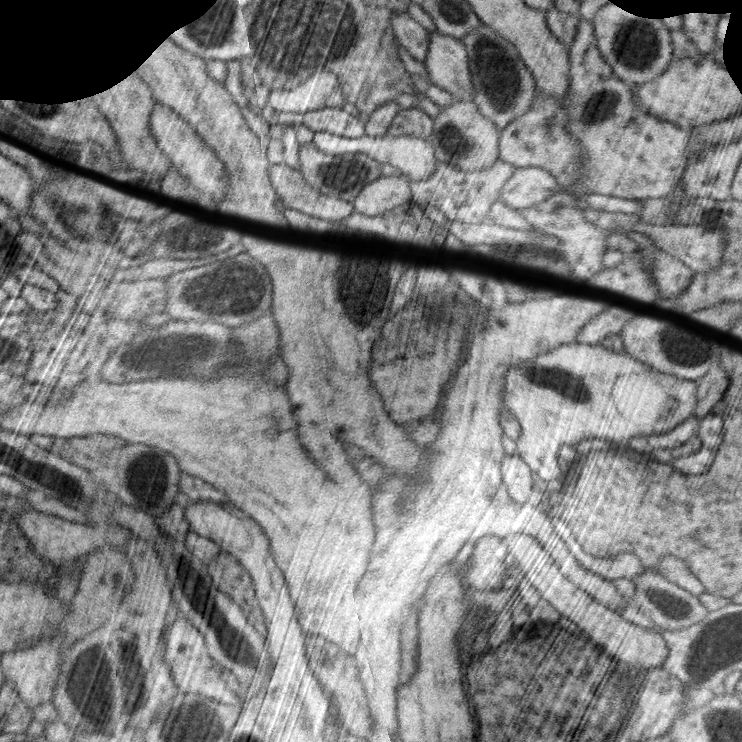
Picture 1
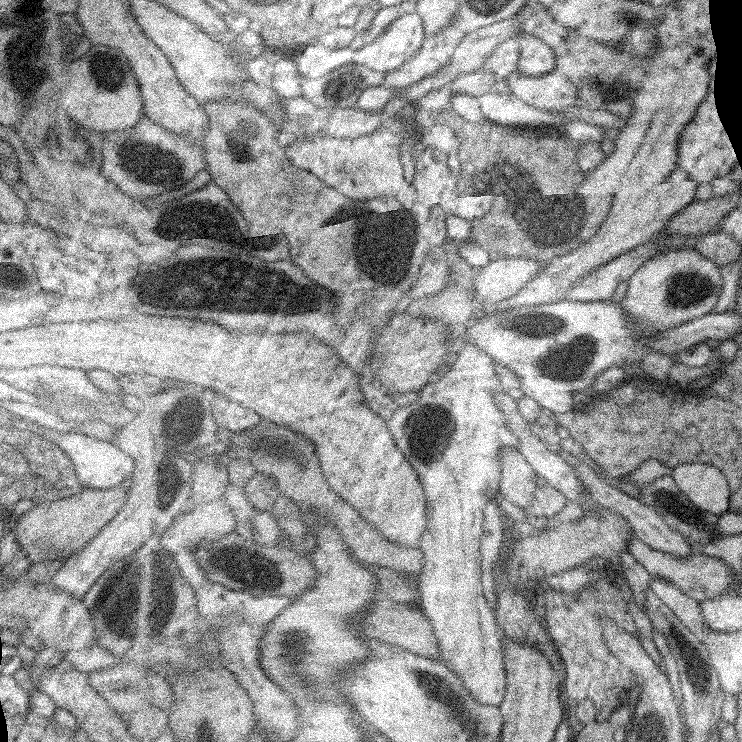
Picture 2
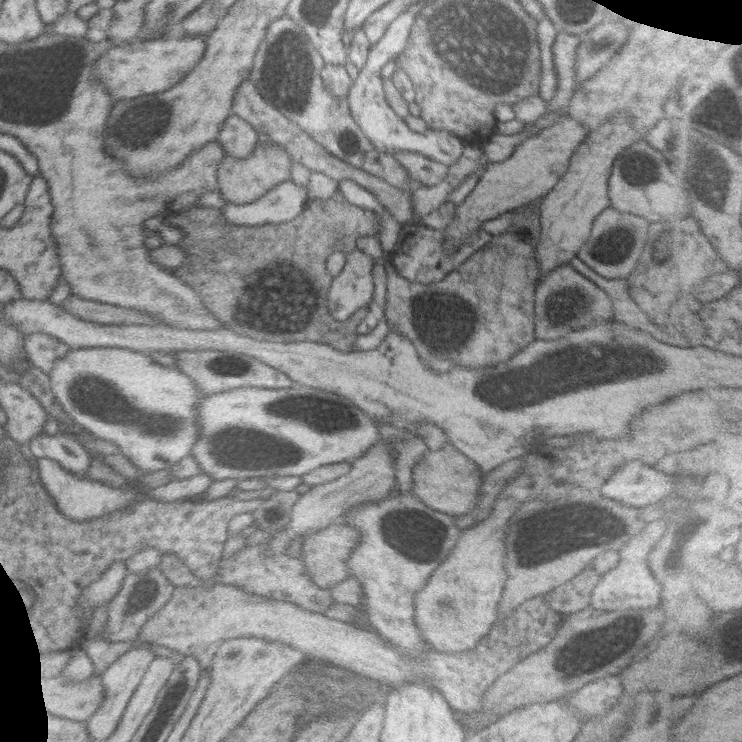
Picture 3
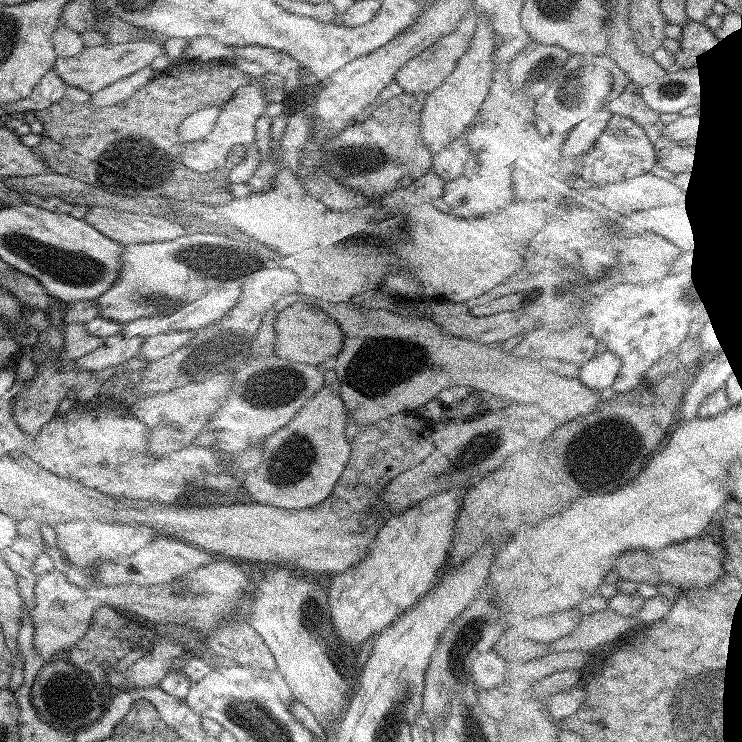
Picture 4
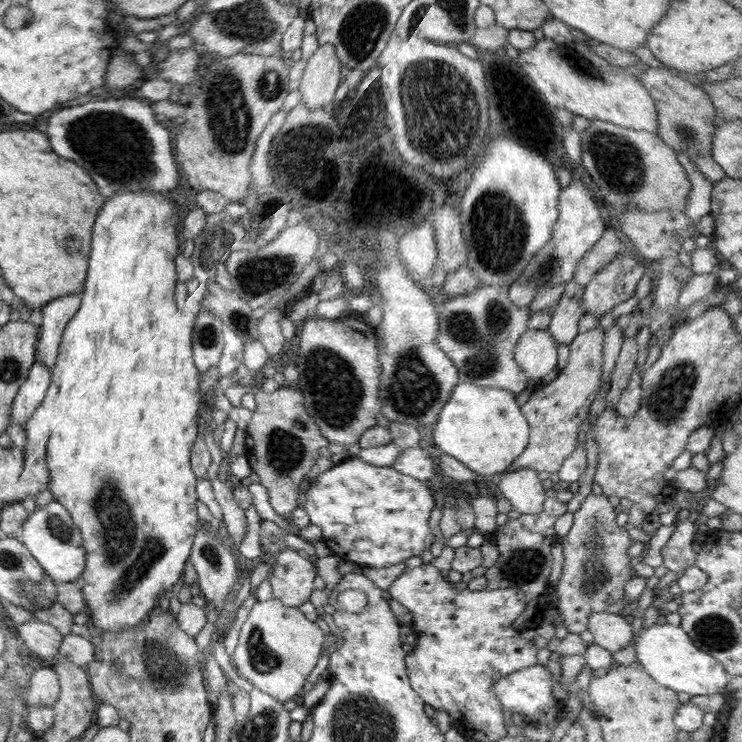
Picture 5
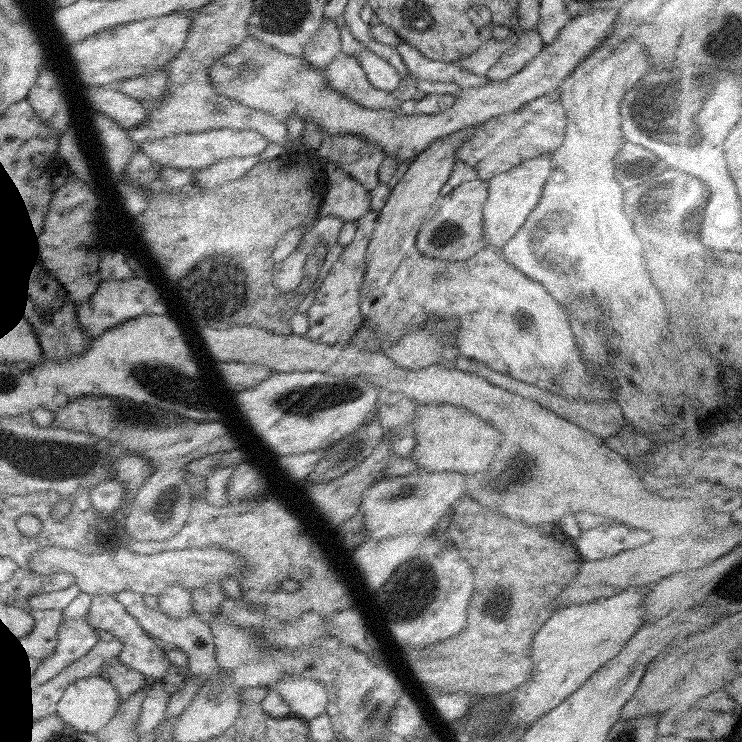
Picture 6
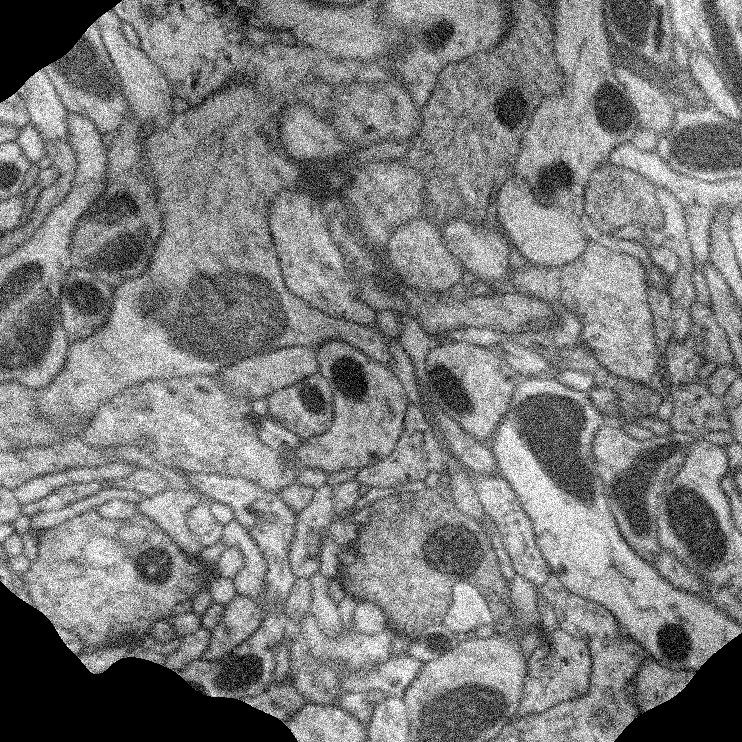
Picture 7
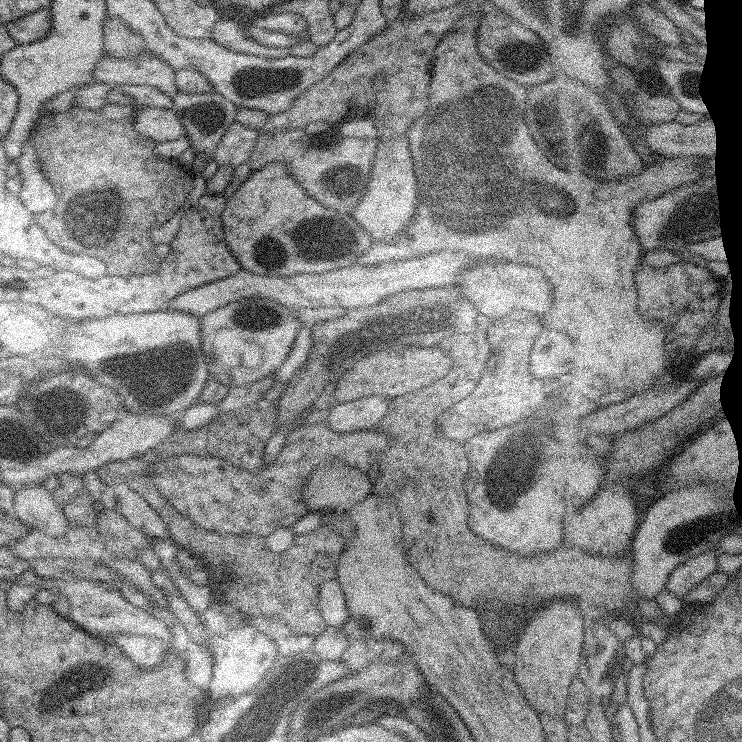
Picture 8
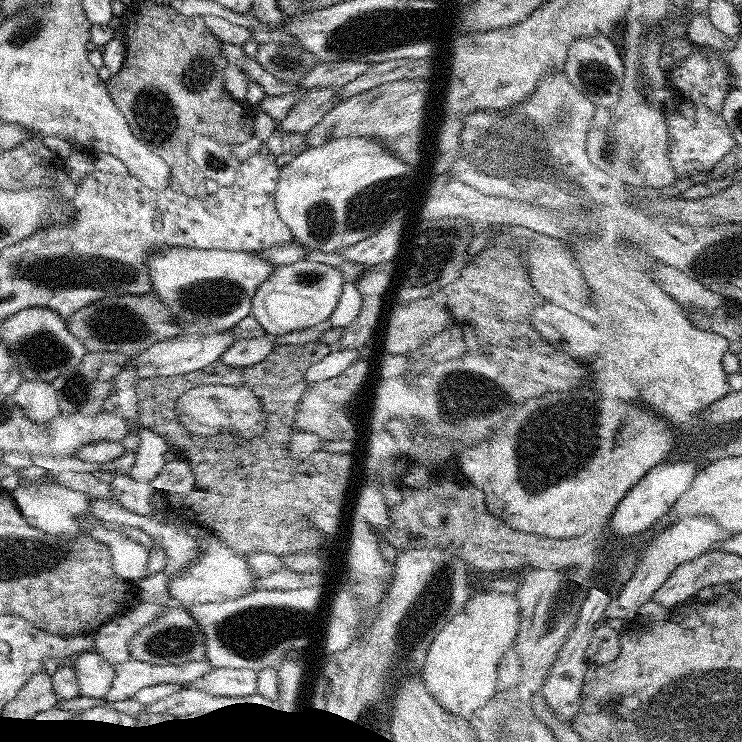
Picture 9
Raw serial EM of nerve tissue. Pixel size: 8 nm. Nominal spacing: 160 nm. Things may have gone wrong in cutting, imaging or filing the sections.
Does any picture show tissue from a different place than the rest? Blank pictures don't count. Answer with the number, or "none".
5

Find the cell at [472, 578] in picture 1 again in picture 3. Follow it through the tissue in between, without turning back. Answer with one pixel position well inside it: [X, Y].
[324, 551]

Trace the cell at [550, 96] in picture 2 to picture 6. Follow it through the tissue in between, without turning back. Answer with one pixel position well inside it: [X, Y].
[196, 150]

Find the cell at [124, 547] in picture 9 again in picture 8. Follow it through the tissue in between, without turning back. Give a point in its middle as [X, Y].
[94, 607]

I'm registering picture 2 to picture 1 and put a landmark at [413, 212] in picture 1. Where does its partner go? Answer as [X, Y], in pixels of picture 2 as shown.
[414, 112]

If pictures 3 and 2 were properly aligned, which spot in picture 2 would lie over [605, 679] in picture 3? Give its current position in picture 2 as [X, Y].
[215, 589]

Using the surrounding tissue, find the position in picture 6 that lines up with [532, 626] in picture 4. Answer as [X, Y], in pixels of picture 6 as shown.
[693, 702]

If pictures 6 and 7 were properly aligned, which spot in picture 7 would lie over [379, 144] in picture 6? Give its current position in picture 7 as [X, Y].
[294, 519]

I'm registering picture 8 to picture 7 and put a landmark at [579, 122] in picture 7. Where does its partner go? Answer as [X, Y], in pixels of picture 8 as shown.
[371, 579]

